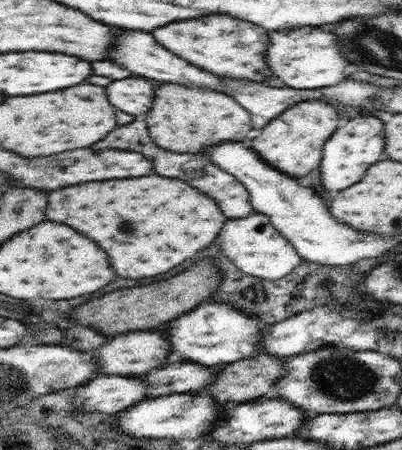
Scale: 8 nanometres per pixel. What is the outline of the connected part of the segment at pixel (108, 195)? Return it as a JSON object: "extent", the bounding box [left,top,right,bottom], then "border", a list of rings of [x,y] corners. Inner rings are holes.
{"extent":[47,174,225,278],"border":[[[147,174],[121,182],[83,182],[49,194],[47,220],[73,226],[97,242],[109,256],[117,276],[151,278],[169,272],[201,248],[207,248],[225,224],[219,206],[175,178]]]}

